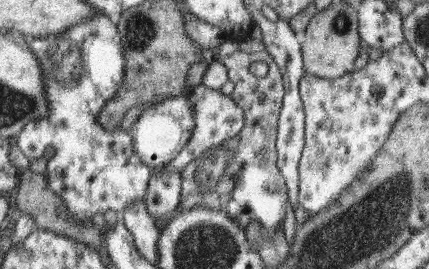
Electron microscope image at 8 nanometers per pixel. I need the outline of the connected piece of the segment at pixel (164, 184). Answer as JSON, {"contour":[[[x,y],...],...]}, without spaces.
{"contour":[[[166,166],[153,169],[145,199],[146,210],[159,226],[178,210],[181,202],[181,172],[168,172]]]}

